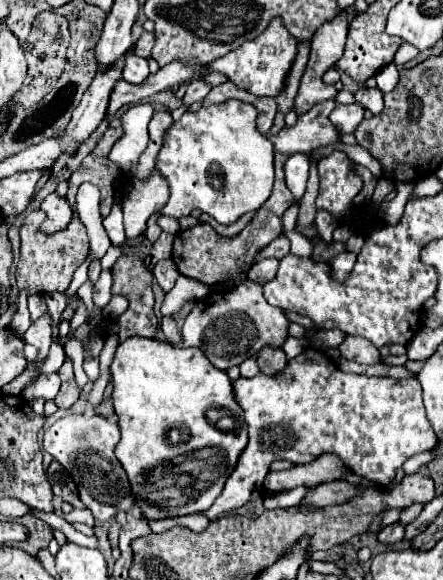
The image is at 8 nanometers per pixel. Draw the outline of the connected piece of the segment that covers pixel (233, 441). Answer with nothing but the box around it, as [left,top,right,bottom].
[111,337,249,519]

